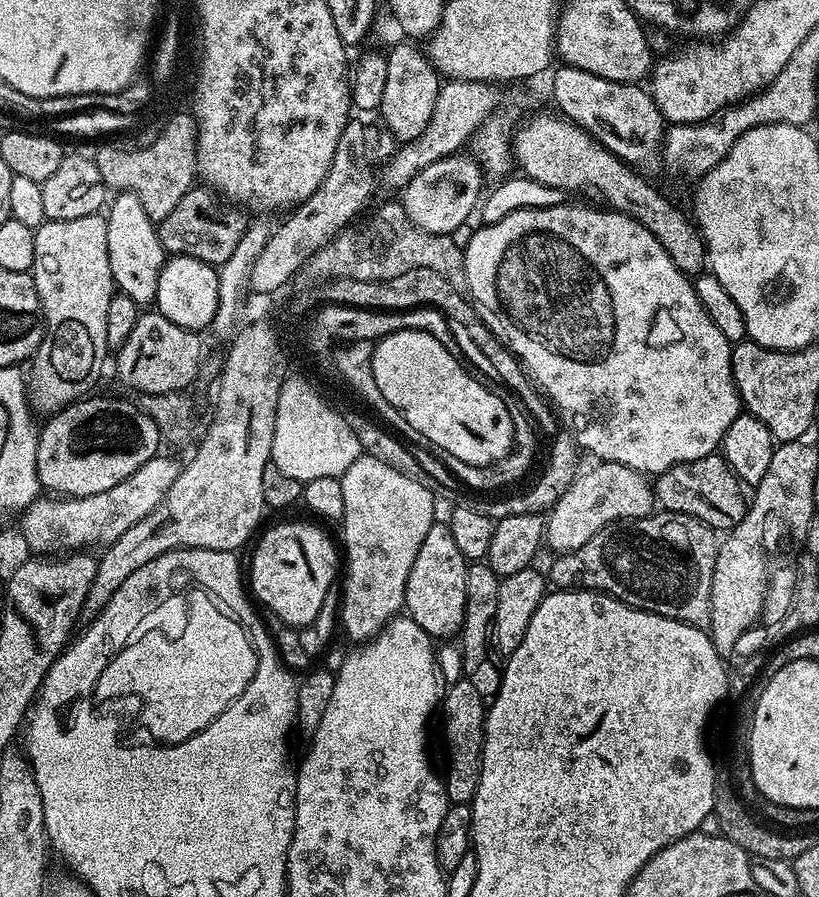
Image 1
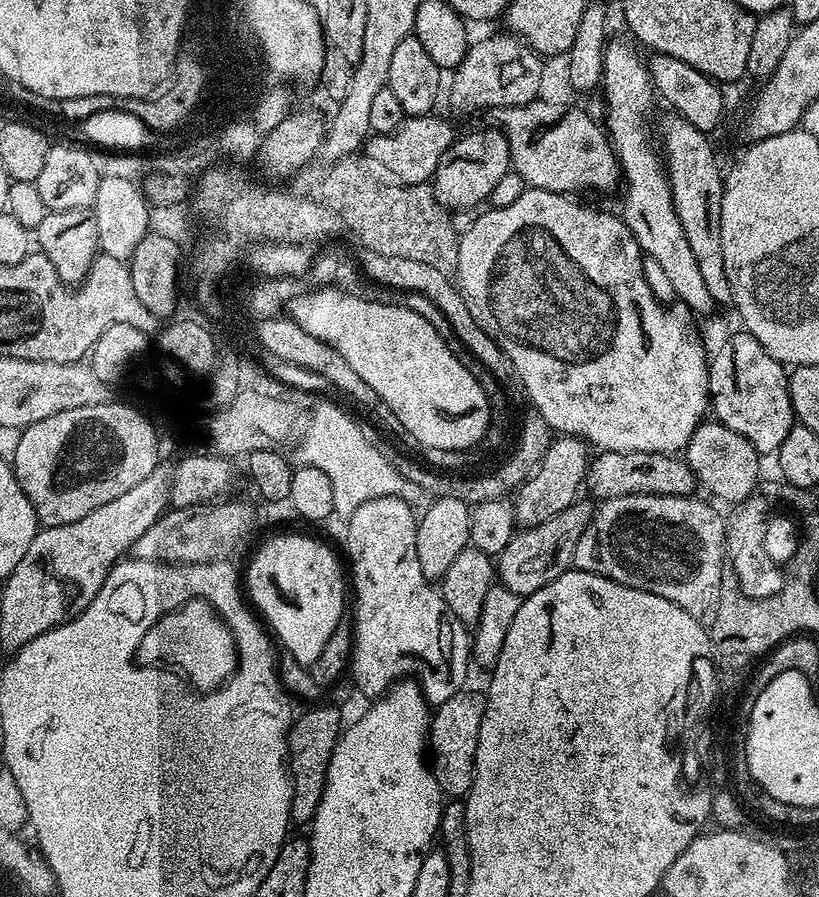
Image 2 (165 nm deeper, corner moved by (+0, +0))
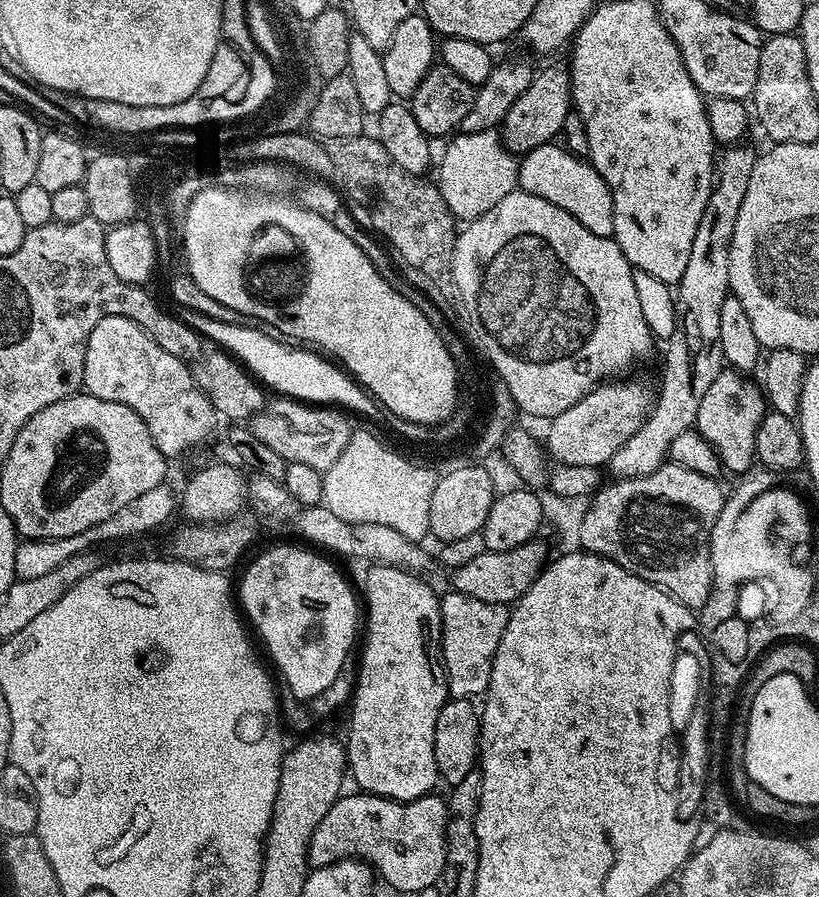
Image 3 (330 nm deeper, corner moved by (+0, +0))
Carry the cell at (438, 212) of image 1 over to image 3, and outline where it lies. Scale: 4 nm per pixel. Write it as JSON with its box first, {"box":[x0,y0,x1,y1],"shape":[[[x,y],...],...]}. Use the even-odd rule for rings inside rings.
{"box":[502,64,572,154],"shape":[[[548,64],[533,75],[530,86],[526,86],[526,94],[510,106],[510,114],[506,114],[502,125],[504,147],[513,154],[523,154],[534,150],[534,146],[551,144],[562,133],[563,122],[572,108],[570,89],[572,78],[567,67],[560,64]]]}

